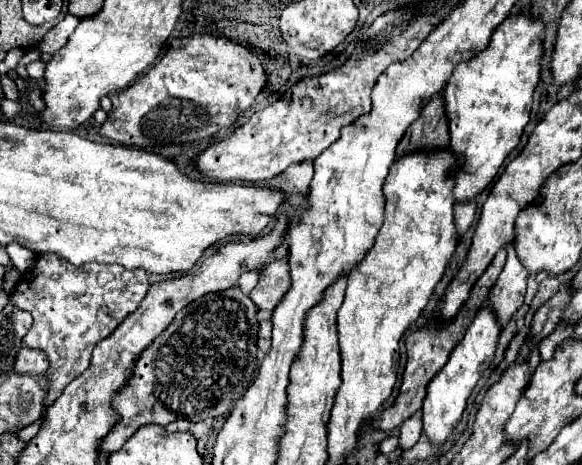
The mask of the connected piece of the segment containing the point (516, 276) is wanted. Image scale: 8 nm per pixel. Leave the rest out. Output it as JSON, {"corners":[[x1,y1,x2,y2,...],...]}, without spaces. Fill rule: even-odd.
{"corners":[[507,244,505,250,507,250,507,262,503,266,503,272,495,280,495,284,489,292,489,298,487,298,487,302,495,310,495,316,499,318,501,326,505,326,509,322,509,318,523,304,527,276,529,276,527,268,523,268,523,264,519,264,513,244]]}

